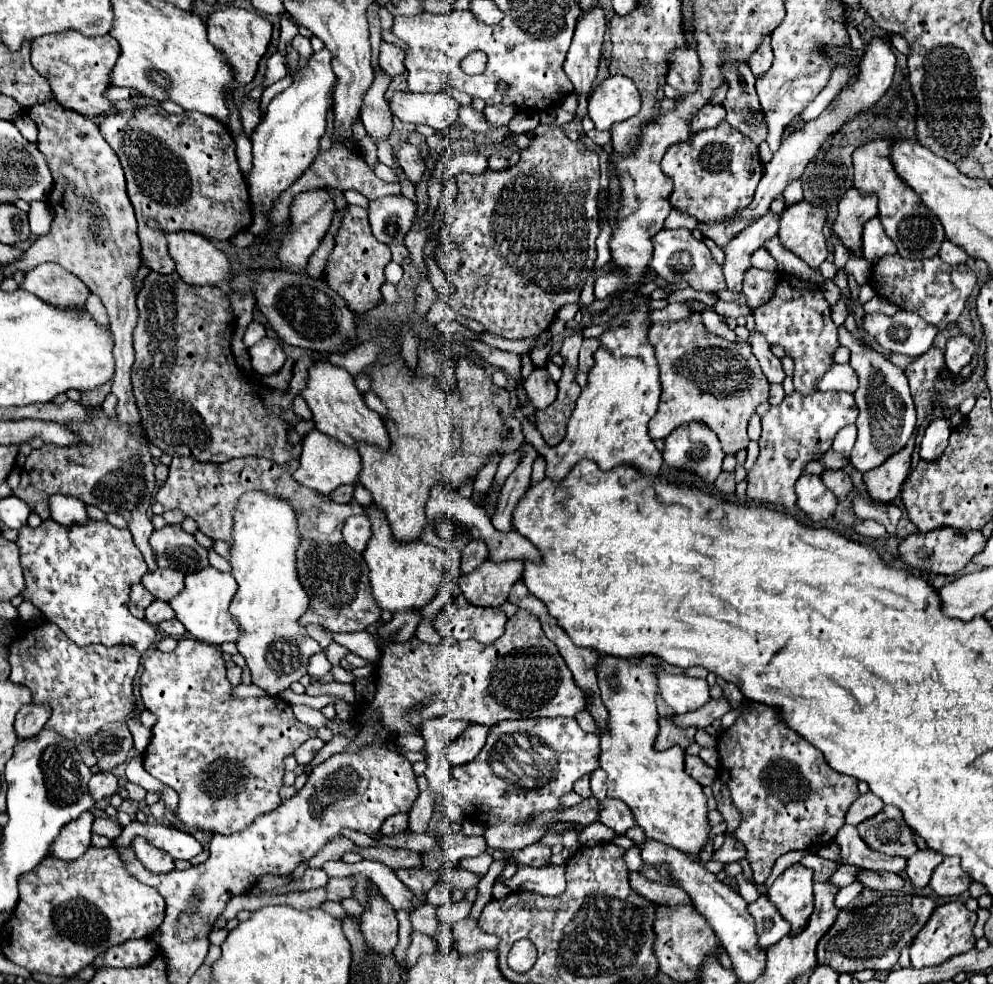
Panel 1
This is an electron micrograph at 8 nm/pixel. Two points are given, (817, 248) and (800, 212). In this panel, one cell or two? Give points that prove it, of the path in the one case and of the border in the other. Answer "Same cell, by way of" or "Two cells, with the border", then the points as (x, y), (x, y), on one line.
Same cell, by way of (811, 240), (808, 231)

